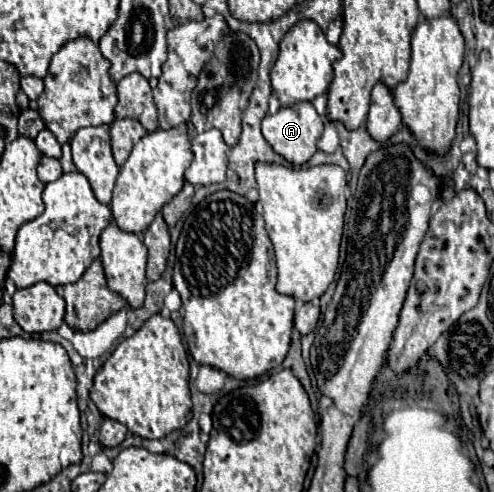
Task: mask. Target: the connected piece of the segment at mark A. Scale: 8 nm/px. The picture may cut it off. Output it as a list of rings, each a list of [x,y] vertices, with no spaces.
[[[298,103],[294,107],[280,107],[276,115],[266,115],[262,121],[262,135],[278,153],[284,157],[290,165],[300,167],[304,165],[316,151],[318,151],[318,139],[324,131],[324,119],[316,113],[312,103]]]

